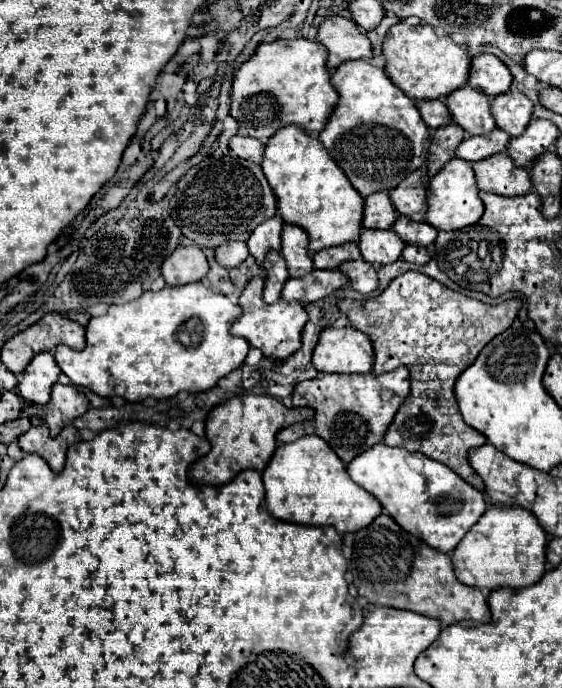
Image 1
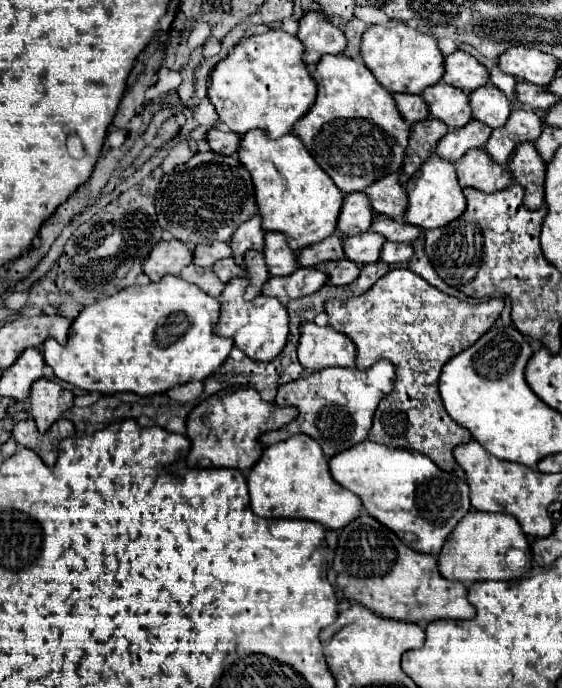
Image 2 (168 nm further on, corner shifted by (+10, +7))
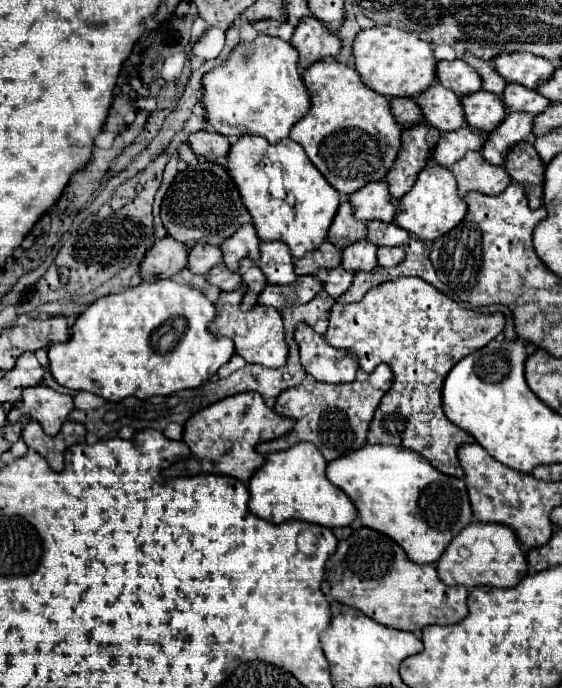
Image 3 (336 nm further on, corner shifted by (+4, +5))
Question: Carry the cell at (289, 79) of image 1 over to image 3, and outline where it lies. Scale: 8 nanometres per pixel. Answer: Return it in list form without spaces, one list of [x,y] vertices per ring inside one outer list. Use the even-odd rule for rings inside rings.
[[[260,34],[252,42],[240,42],[228,56],[228,60],[202,78],[202,100],[200,104],[206,110],[206,122],[214,128],[214,132],[224,134],[224,136],[234,136],[240,138],[244,134],[250,136],[262,136],[270,144],[276,144],[282,138],[288,138],[290,128],[306,116],[310,110],[310,96],[308,90],[298,74],[298,52],[290,42],[284,42],[280,38],[264,36]]]

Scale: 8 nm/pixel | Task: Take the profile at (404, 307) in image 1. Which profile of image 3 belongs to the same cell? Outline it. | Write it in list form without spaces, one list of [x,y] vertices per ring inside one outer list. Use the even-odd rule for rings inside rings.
[[[404,276],[374,286],[356,304],[336,302],[330,310],[324,338],[330,346],[354,354],[364,372],[372,372],[380,362],[386,362],[394,372],[392,388],[380,400],[366,440],[370,444],[394,444],[414,450],[438,472],[462,478],[464,470],[456,450],[460,444],[474,442],[474,438],[444,416],[442,382],[458,360],[484,348],[502,330],[502,314],[480,316],[462,308],[428,282]]]

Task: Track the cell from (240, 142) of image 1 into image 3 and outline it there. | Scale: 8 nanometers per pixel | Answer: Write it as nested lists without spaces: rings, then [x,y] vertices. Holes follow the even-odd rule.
[[[200,130],[188,136],[188,146],[196,156],[206,158],[208,162],[222,162],[230,150],[230,140],[222,134]]]

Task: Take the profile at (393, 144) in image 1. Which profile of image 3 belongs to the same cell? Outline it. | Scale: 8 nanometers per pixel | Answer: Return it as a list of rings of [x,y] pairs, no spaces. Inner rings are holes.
[[[322,60],[308,66],[302,72],[302,80],[310,94],[308,114],[290,130],[290,138],[298,142],[312,164],[322,172],[322,176],[336,188],[340,194],[352,194],[370,182],[384,180],[386,172],[394,164],[400,150],[400,126],[390,114],[390,102],[384,96],[378,96],[370,90],[358,76],[358,72],[346,64],[334,60]]]

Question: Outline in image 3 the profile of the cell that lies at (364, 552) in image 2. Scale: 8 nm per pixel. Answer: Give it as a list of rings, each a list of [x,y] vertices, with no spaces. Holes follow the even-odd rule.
[[[358,528],[350,538],[338,542],[338,550],[326,562],[326,584],[322,584],[322,592],[346,606],[360,610],[368,618],[388,628],[406,632],[420,632],[430,624],[456,624],[468,616],[468,590],[464,586],[446,586],[444,582],[440,582],[432,564],[410,562],[406,552],[394,540],[370,528]]]

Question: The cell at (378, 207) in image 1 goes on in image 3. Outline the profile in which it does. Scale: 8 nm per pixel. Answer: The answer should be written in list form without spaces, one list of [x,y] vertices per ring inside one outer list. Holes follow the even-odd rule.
[[[348,202],[340,204],[336,216],[334,216],[334,222],[328,230],[328,240],[334,242],[334,246],[338,246],[340,250],[344,250],[346,246],[358,242],[358,240],[364,240],[366,238],[366,224],[356,220],[354,218],[354,210]]]

